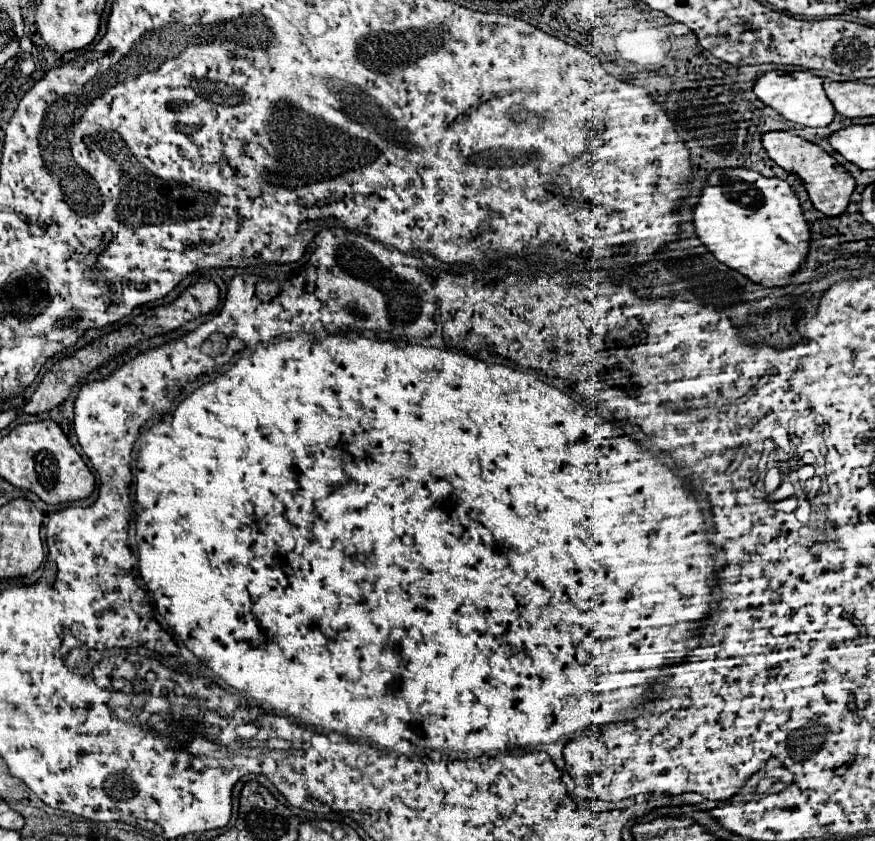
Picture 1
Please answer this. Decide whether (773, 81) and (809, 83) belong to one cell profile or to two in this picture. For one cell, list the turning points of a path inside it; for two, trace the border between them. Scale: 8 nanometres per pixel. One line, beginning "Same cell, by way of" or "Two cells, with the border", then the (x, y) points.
Same cell, by way of (789, 89)

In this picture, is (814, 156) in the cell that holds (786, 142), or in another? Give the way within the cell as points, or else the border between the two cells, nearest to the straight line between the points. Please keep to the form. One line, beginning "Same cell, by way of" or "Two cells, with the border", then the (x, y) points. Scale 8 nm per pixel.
Same cell, by way of (800, 150)

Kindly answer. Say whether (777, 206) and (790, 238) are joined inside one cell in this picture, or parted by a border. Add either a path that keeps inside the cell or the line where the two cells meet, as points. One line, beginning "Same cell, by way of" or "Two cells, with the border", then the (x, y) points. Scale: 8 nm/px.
Same cell, by way of (781, 221)

